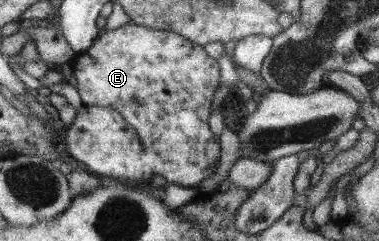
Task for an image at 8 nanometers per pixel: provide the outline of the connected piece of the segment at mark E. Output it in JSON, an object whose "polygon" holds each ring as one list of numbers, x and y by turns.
{"polygon":[[133,22,106,31,103,35,99,35,95,42,83,52,83,66,79,66,79,94,83,104,89,106,101,106,101,108,113,108,117,110,135,130,137,130,146,154,151,158,151,168,154,174,163,176,167,182,175,183,184,187,197,187,205,178,212,176,213,163,220,160,221,156,221,140,213,134,211,126,209,126,209,117,211,114,211,104,213,95,220,86,219,61,212,56,207,55,204,46,191,42,188,38,182,37,180,34,169,30,155,30,146,26,141,26]]}

